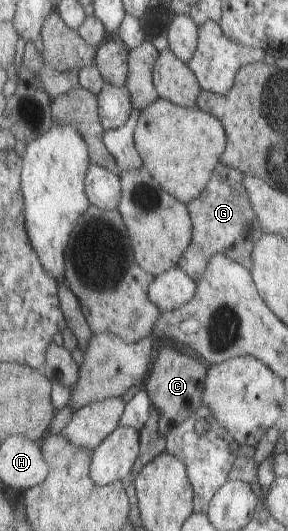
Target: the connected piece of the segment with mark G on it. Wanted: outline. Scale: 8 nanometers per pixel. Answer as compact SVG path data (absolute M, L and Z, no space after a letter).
M222 161L206 192L189 204L189 210L195 222L196 235L189 251L181 260L181 267L199 283L204 280L212 259L220 253L231 256L250 270L256 268L254 252L262 238L266 236L266 232L256 212L252 194L245 184L245 178L248 177L249 175L243 170Z

